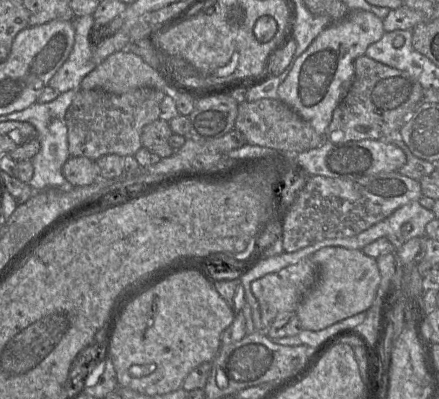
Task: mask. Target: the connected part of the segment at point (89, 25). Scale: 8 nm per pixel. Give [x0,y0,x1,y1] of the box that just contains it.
[49,16,96,93]

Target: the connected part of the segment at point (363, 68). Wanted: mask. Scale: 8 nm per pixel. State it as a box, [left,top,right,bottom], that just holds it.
[324,55,423,144]

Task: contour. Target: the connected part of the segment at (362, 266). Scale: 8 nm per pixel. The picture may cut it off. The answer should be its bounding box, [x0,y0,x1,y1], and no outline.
[295,247,381,330]

